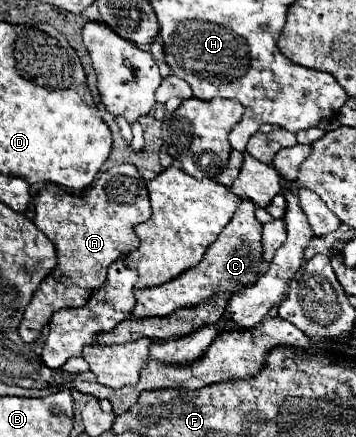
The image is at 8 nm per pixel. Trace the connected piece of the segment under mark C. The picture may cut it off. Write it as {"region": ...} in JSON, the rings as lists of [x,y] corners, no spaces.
{"region":[[[243,199],[237,213],[229,221],[229,225],[221,231],[217,241],[205,251],[205,257],[193,267],[175,277],[173,281],[153,287],[153,289],[135,289],[137,305],[133,309],[133,317],[167,317],[175,313],[175,309],[201,305],[219,293],[235,293],[257,281],[267,269],[267,261],[263,259],[263,243],[261,243],[261,223],[255,217],[255,205],[249,199]]]}

